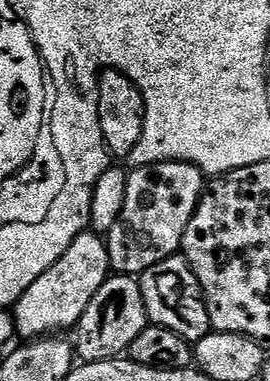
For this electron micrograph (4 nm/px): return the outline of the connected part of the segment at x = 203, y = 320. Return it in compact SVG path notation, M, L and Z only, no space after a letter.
M174 255L156 266L145 270L139 281L143 292L143 302L147 312L147 320L152 325L160 325L189 342L197 342L206 333L212 332L209 323L207 304L203 302L203 292L199 286L197 275L189 267L189 263L181 255Z

